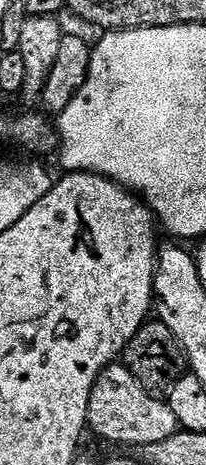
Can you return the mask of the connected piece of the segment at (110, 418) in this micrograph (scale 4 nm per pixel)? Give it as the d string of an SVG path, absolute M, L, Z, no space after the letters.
M113 364L104 367L90 392L87 429L91 433L93 430L98 437L105 438L108 442L143 448L174 436L178 427L167 401L146 392L146 388L142 388L140 381L131 374L127 366Z

